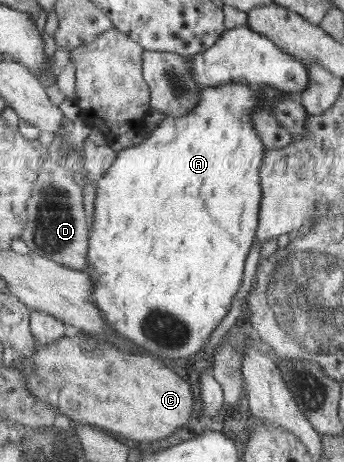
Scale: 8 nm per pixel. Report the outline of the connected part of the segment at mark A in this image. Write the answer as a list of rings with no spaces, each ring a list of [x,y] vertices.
[[[219,85],[203,87],[201,102],[195,110],[187,116],[179,118],[165,117],[158,126],[148,134],[148,138],[139,144],[126,147],[117,154],[115,162],[103,174],[96,184],[95,225],[90,231],[89,253],[87,253],[87,274],[94,282],[92,298],[95,305],[101,310],[108,328],[118,335],[132,341],[135,345],[145,348],[158,358],[189,358],[195,356],[206,347],[211,334],[223,322],[223,318],[231,312],[233,298],[241,290],[245,262],[251,250],[253,240],[260,223],[261,201],[263,201],[263,184],[261,178],[261,165],[265,161],[263,140],[259,138],[253,120],[249,114],[257,107],[261,108],[263,100],[258,91],[253,91],[251,85]]]

